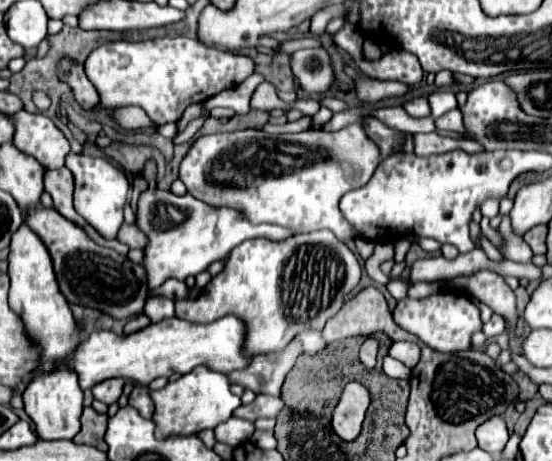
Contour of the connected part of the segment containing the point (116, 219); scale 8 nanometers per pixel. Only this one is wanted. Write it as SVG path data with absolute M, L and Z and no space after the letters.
M70 152L66 156L66 168L70 168L70 172L74 174L74 208L76 212L88 220L90 226L94 226L94 230L102 236L102 238L114 238L118 228L124 222L124 204L128 200L128 178L126 172L110 162L106 162L104 158L94 158L94 156L86 156L86 154L74 154Z

